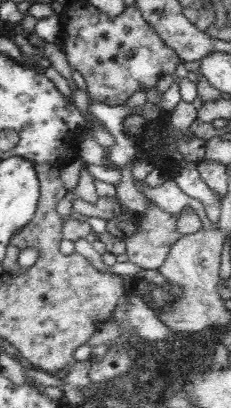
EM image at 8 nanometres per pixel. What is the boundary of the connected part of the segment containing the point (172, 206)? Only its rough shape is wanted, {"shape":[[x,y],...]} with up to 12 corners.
{"shape":[[172,178],[161,186],[147,187],[143,180],[135,187],[157,207],[171,215],[190,206],[208,230],[204,205],[185,194]]}

